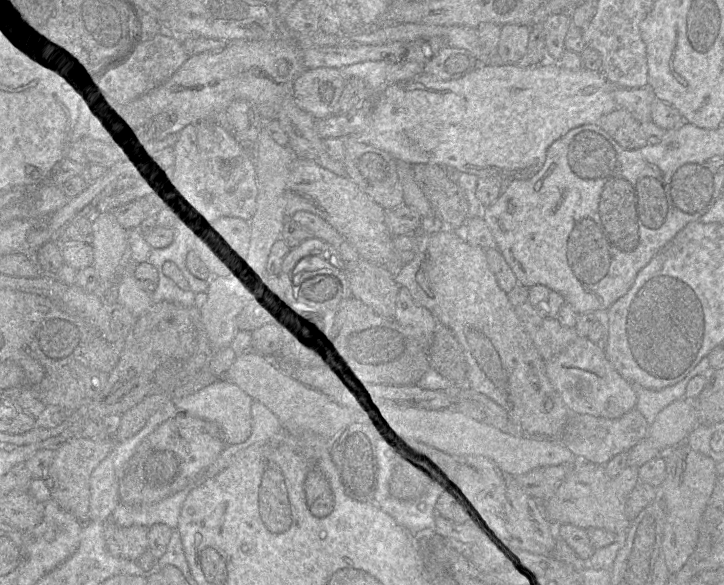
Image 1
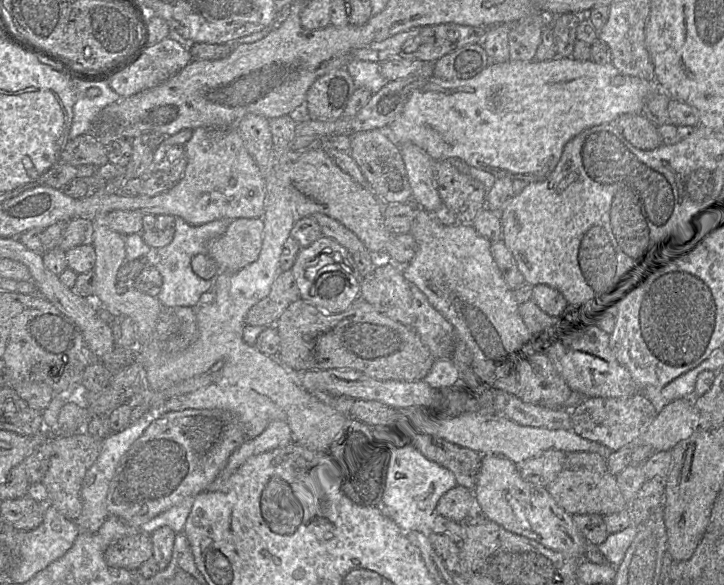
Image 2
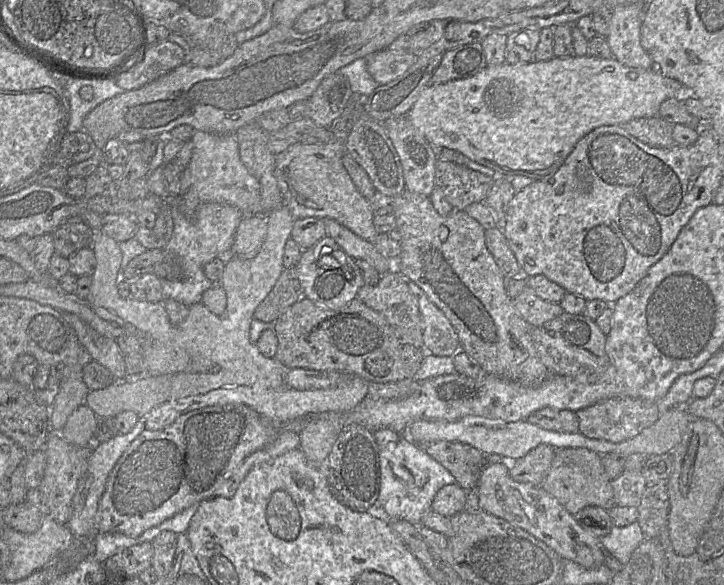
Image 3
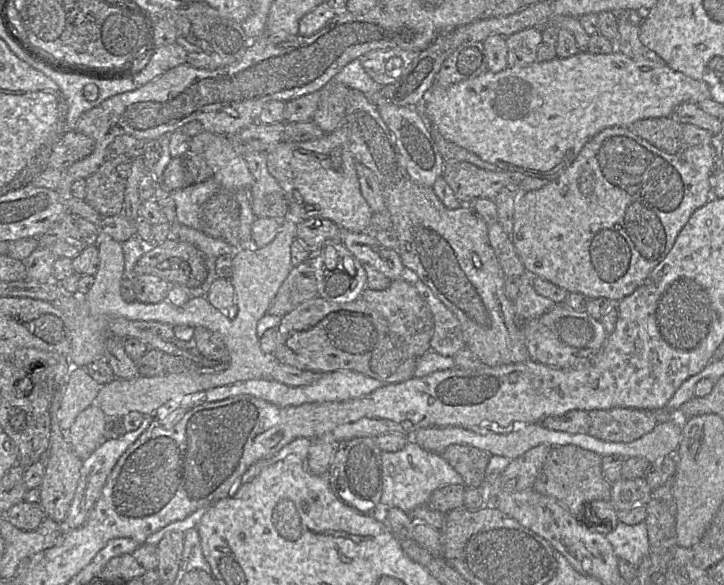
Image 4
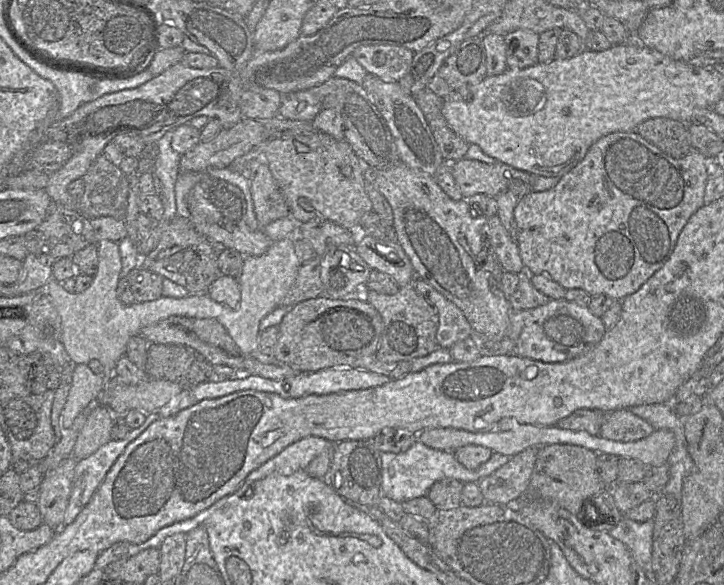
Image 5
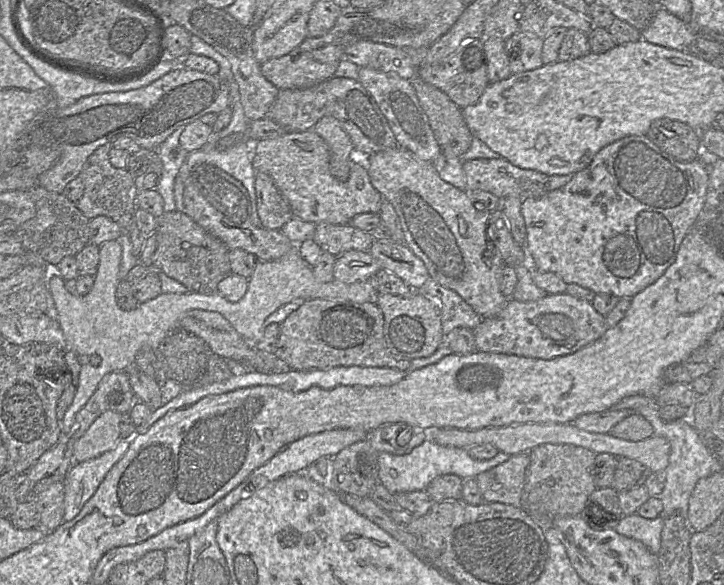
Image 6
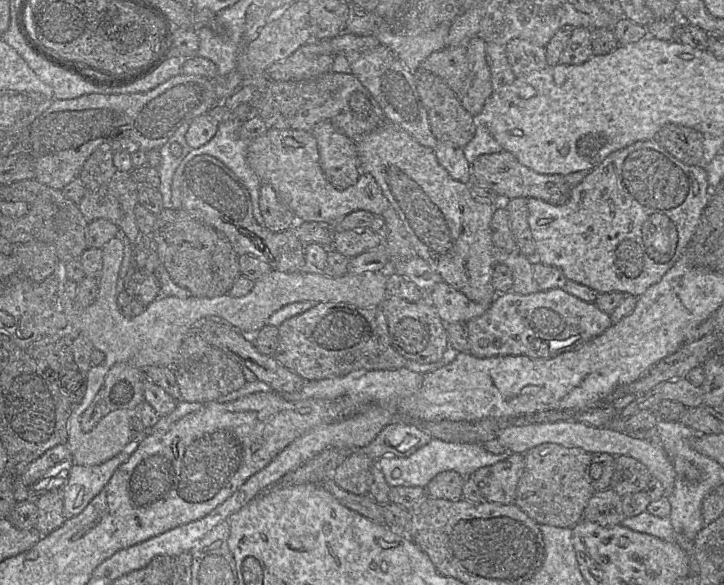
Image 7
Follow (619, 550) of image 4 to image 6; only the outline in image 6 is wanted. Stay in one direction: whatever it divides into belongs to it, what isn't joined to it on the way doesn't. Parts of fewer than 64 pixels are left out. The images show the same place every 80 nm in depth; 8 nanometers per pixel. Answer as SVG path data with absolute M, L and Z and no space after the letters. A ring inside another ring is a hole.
M635 513L622 516L614 529L622 536L642 542L650 552L657 554L661 547L663 526L664 520L660 516L647 519Z

